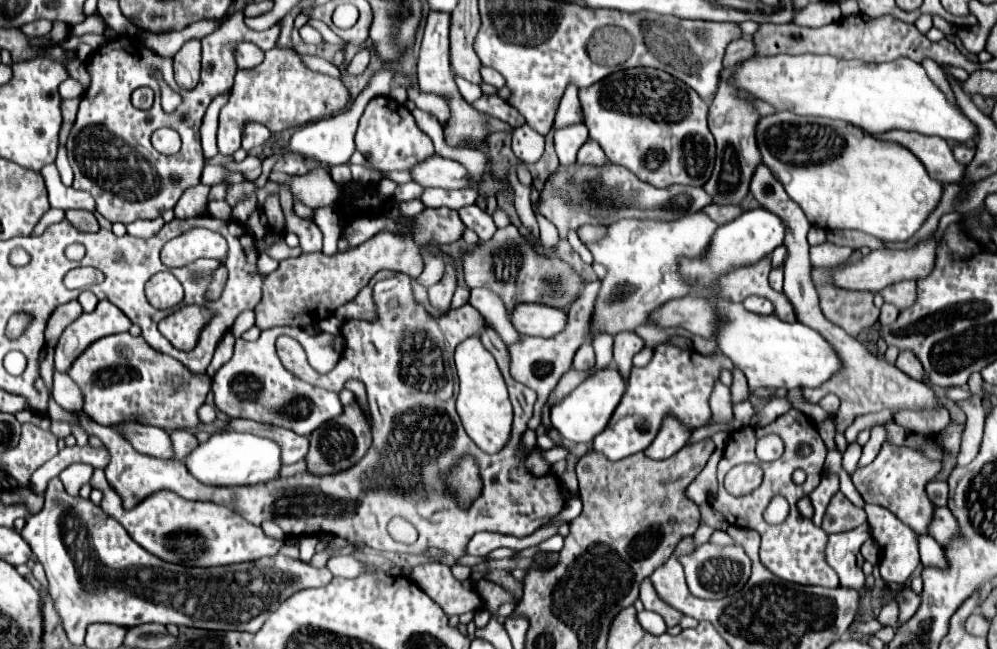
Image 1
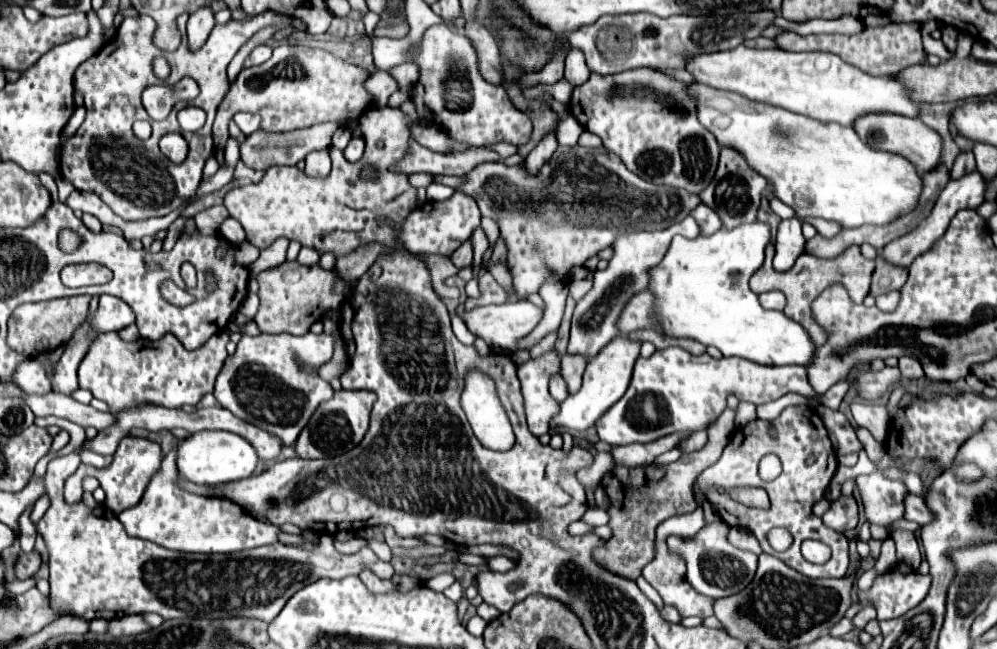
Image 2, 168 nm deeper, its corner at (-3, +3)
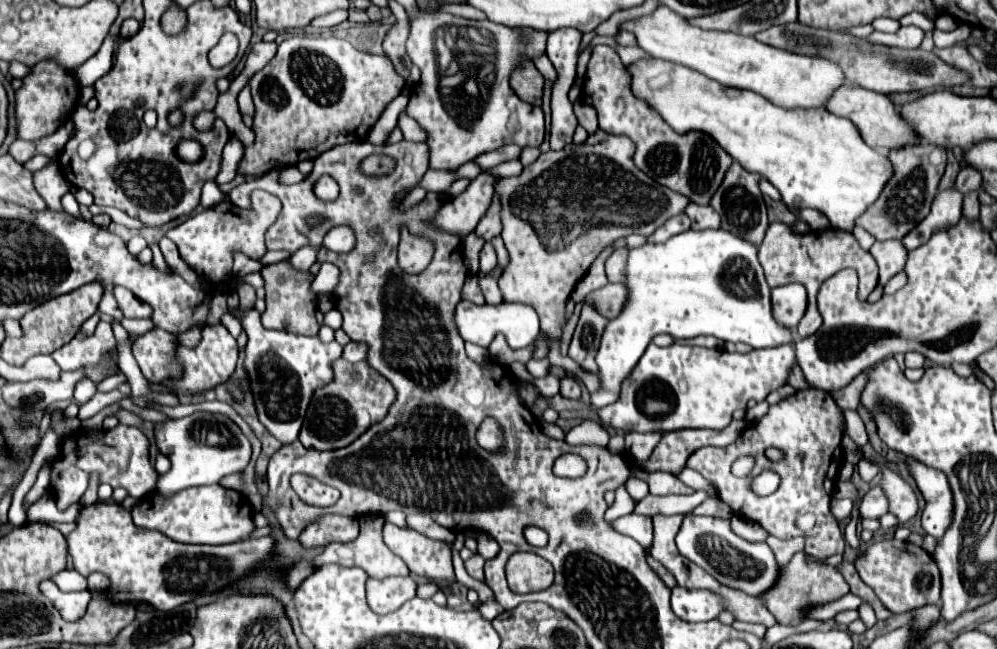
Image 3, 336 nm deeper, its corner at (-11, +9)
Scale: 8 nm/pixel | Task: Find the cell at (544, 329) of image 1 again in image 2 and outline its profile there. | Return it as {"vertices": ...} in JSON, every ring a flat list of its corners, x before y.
{"vertices":[[504,302,500,306,474,308,470,312,464,310,464,304,460,304,456,308,456,314,476,338,482,338,494,352,502,352,502,354,514,354,518,348,518,342,524,336,528,336,542,318,542,310,530,302]]}

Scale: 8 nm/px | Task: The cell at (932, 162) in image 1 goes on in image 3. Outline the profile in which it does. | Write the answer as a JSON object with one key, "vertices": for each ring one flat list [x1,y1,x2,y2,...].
{"vertices":[[842,86,834,92,832,100,826,104,826,108,830,112,834,112,836,116,848,118,856,124,856,128,860,130,864,142,872,148,878,150,892,150,892,148,904,148,904,146,916,146,922,144,922,138,918,136,918,132,912,128,912,124,908,124,908,120,904,120,904,116,900,114,898,106,884,94,866,90,862,86]]}

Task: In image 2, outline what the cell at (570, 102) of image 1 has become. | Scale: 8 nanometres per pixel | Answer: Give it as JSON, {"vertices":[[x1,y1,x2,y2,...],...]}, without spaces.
{"vertices":[[572,50,572,54,568,54,566,58,566,72,564,72,564,78,572,84,572,86,578,86,578,84,584,84,590,76,590,70,584,62,584,54,582,50]]}

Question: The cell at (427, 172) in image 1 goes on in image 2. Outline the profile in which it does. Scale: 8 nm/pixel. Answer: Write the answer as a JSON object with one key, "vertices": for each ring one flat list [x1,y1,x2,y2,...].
{"vertices":[[560,146,556,154,552,154,552,158,538,170,538,174,528,174,524,162,518,166,504,166,502,162,480,164,472,170,472,174,466,174,466,182,460,190,474,196,482,216,488,216,498,224,500,238,508,248,506,266,512,276,514,296,518,300,526,300,530,294,538,292,540,286,552,276,568,284,572,280,570,272,574,266,584,264,600,250,612,246,618,236,644,230,664,230,676,222,682,222,690,210,700,204,700,198,690,196,686,190,656,186,638,178,620,158,616,158,616,154,610,154,604,148,582,146]]}

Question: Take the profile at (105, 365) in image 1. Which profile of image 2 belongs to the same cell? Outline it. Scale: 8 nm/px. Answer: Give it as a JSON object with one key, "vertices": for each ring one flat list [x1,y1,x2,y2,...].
{"vertices":[[106,332,90,344,88,354,78,366,78,382,80,388,88,388,94,398,104,400,110,406,110,412,118,412,140,402,152,402,166,408,180,408,184,404,196,406,204,394,214,390,216,376,228,356,228,340,228,334,214,334,204,346,186,350,174,336,164,336,158,342,144,338,136,342,122,342,116,332]]}

